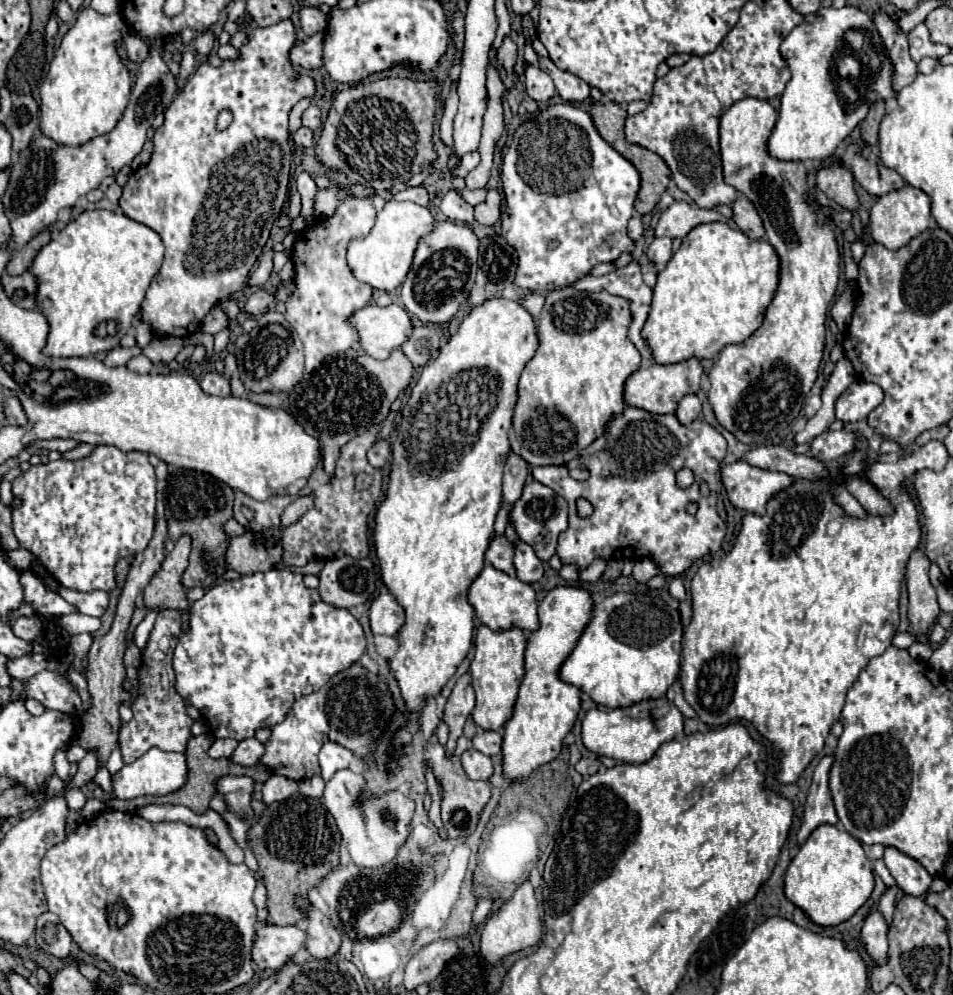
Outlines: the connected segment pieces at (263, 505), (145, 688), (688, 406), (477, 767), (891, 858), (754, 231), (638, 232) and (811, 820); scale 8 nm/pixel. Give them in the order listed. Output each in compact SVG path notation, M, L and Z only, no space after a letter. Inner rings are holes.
M236 492L236 504L234 504L234 518L248 526L250 530L258 532L262 528L270 528L270 526L278 526L280 524L280 514L284 512L284 508L292 502L292 496L282 496L282 498L270 498L266 502L256 502L240 492ZM242 506L248 506L250 510L254 510L254 520L248 524L246 516L242 514Z
M164 610L158 614L154 622L154 630L150 632L150 638L144 648L142 656L142 668L138 672L138 698L130 704L134 718L120 728L120 752L124 758L124 764L134 762L142 754L146 754L150 748L160 750L174 750L174 752L186 752L186 744L192 738L192 724L194 720L188 716L188 706L182 700L182 696L172 686L172 654L182 634L182 612L178 610Z
M688 394L688 396L684 396L684 398L680 400L678 410L676 410L676 418L680 420L680 424L688 426L688 424L692 424L692 422L698 418L700 412L702 412L700 398L698 398L696 394Z
M468 748L462 754L462 766L464 766L464 772L468 774L470 780L486 780L488 782L494 772L492 760L474 748Z
M886 848L884 862L886 862L892 878L896 880L898 888L902 888L906 894L918 896L918 898L928 894L928 890L932 886L932 878L924 870L922 864L914 862L910 856L906 856L894 848Z
M738 196L732 202L732 214L734 214L734 222L736 226L746 232L750 238L762 238L764 236L764 228L762 228L762 220L758 218L758 212L754 210L754 206L744 198Z
M641 216L633 217L628 223L627 232L628 236L635 242L638 241L644 233L644 225L642 223Z
M826 756L818 762L814 770L814 780L808 790L808 800L804 806L804 818L800 824L800 830L796 832L798 846L806 842L810 832L820 824L838 824L834 802L830 798L828 790L828 772L832 766L832 756Z

